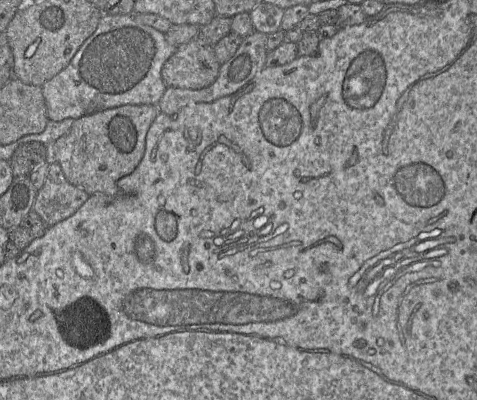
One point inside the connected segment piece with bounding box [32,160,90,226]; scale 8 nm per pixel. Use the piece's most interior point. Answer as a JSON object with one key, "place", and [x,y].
{"place":[58,199]}

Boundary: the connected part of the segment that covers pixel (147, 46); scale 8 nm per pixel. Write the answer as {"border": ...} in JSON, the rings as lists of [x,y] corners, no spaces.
{"border":[[[135,14],[127,15],[103,15],[95,32],[81,45],[76,52],[69,65],[54,76],[49,81],[45,82],[42,86],[43,96],[47,106],[47,116],[51,121],[62,121],[66,118],[78,119],[80,117],[90,115],[96,112],[104,111],[110,108],[115,108],[123,105],[156,105],[163,96],[167,86],[163,82],[161,70],[164,63],[176,51],[178,46],[171,45],[166,40],[164,33],[154,29],[153,27],[142,24],[136,20]]]}

